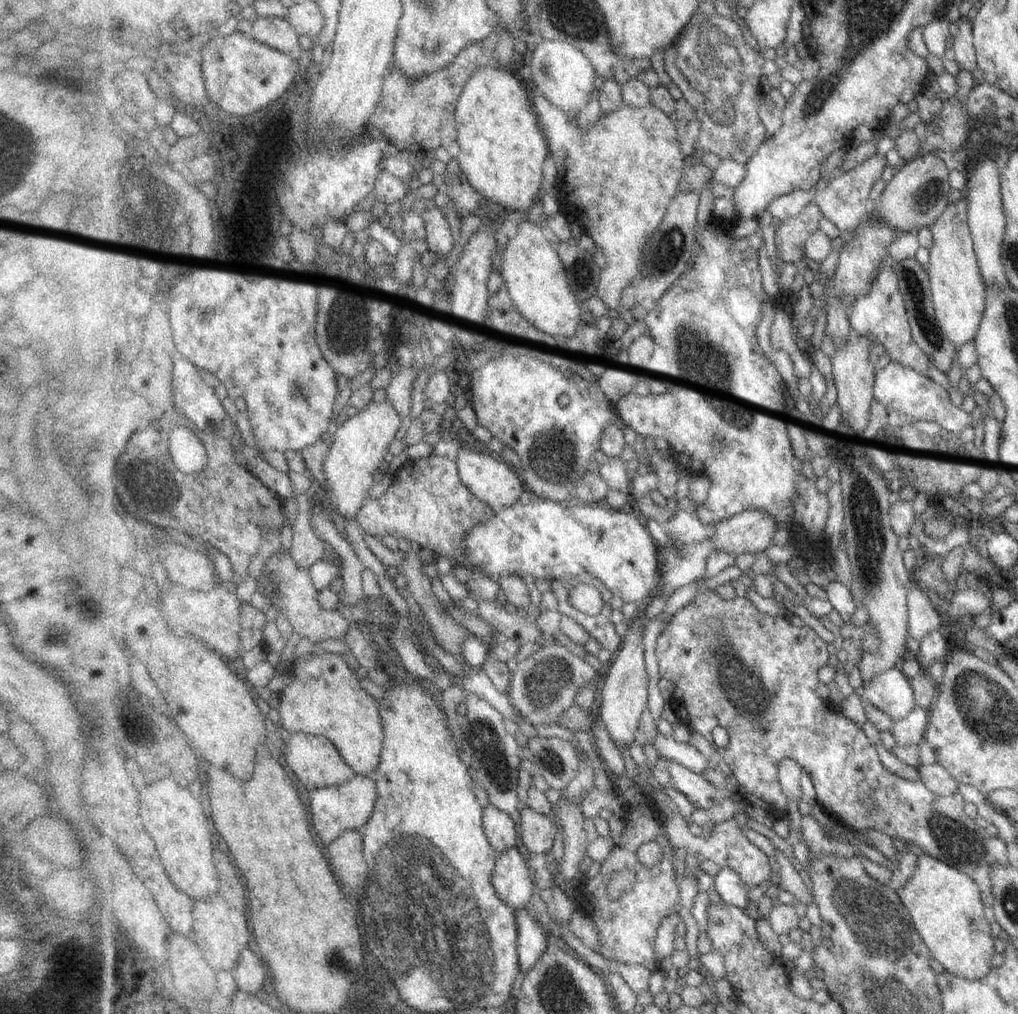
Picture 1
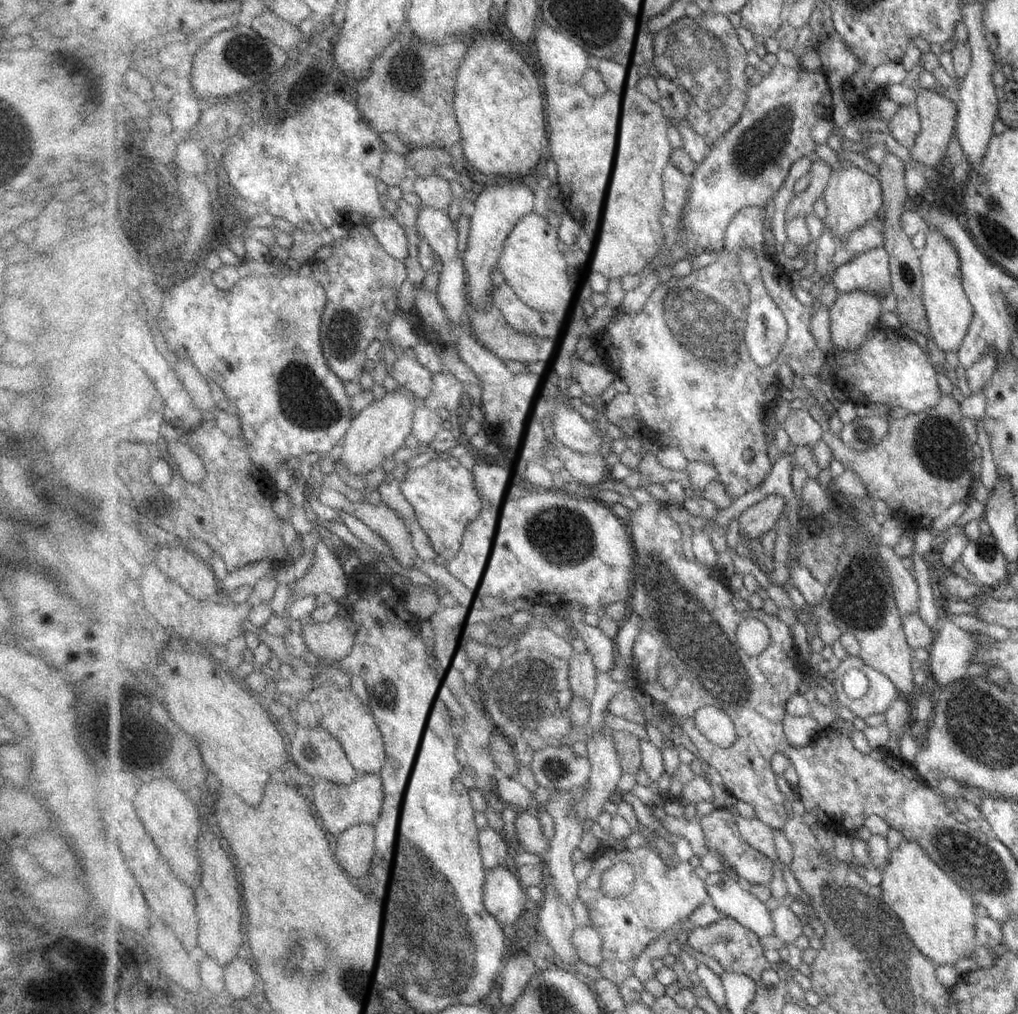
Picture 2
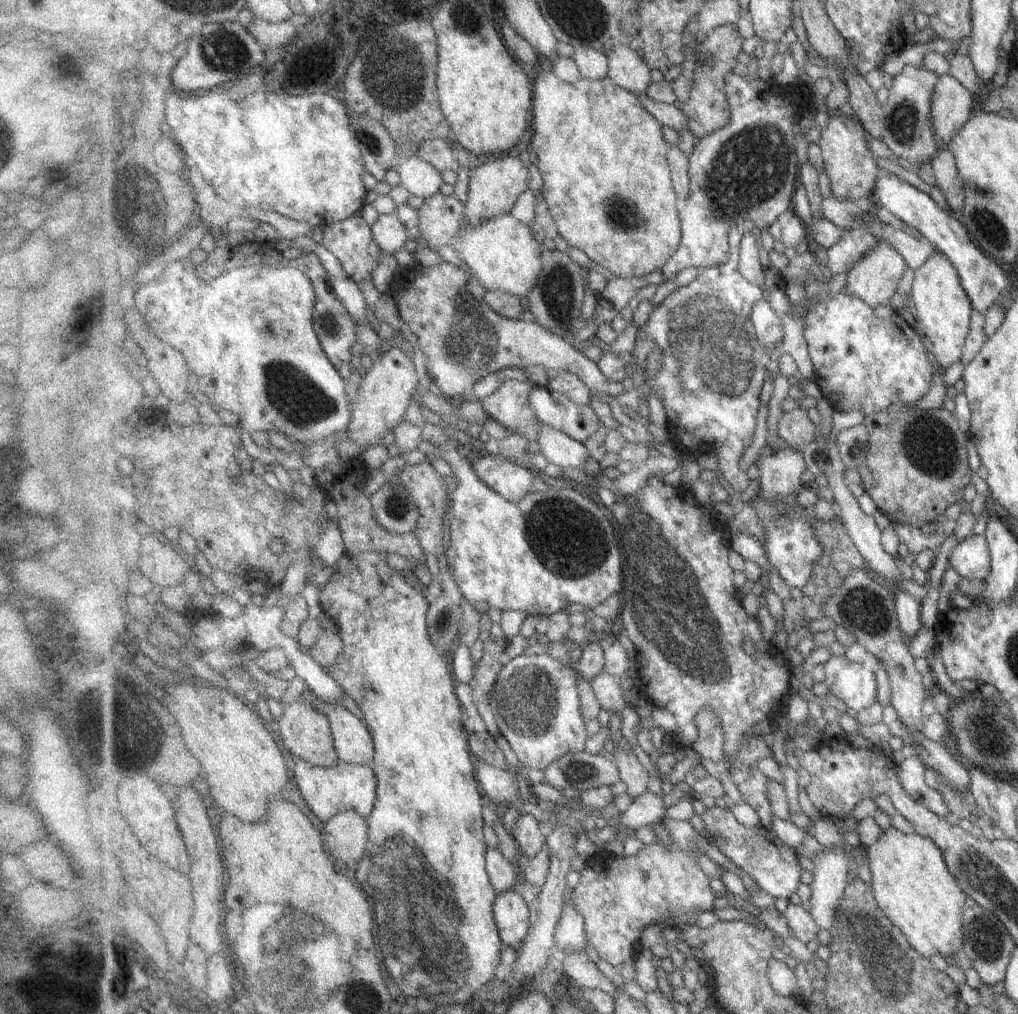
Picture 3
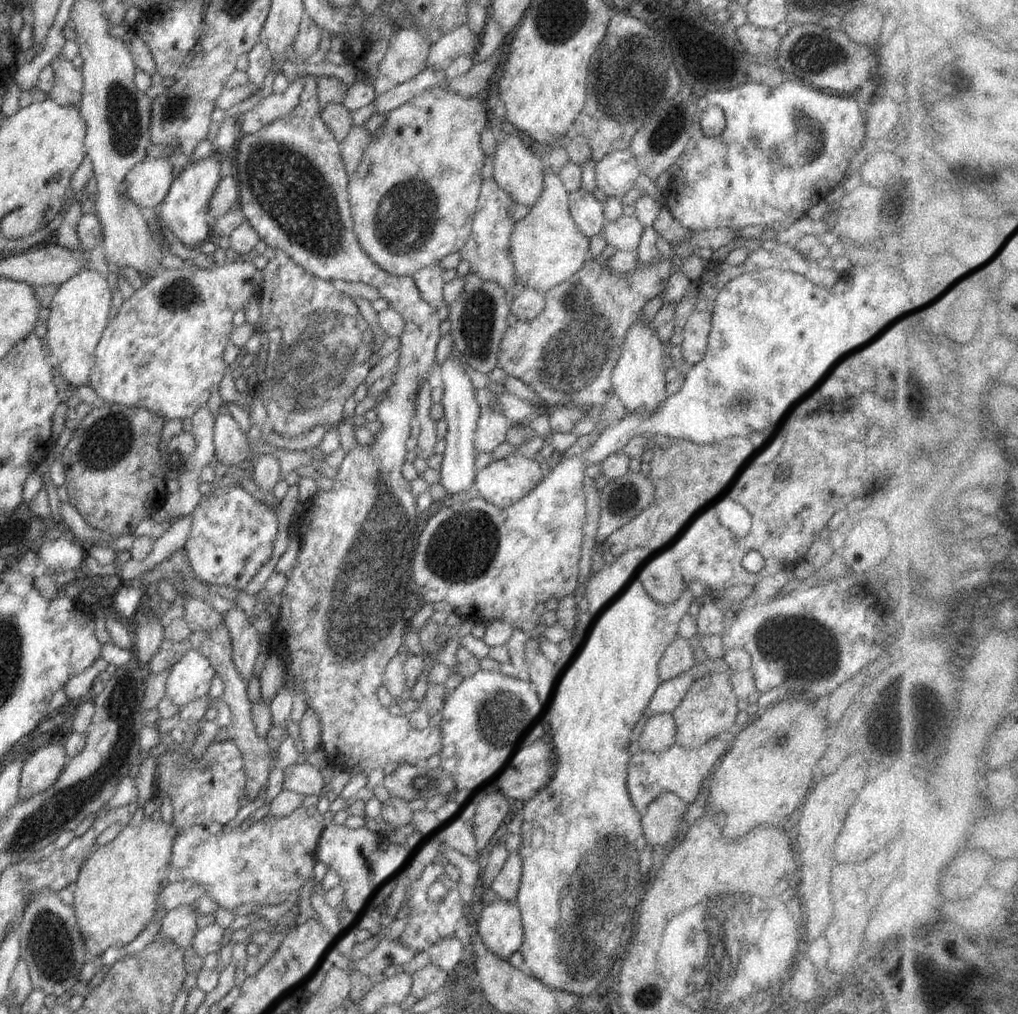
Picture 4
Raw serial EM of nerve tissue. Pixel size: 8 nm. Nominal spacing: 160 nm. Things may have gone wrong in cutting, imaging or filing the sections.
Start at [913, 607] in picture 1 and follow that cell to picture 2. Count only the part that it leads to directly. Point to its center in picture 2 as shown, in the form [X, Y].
[907, 595]

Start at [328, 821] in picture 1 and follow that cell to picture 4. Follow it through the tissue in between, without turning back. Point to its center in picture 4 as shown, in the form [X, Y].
[679, 771]

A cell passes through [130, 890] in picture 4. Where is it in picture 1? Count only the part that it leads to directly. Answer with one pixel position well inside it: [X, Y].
[949, 909]

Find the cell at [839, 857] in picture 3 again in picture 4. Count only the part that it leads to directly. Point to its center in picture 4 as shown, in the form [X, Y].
[179, 924]

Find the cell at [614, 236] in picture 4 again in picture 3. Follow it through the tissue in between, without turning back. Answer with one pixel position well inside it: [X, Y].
[390, 234]

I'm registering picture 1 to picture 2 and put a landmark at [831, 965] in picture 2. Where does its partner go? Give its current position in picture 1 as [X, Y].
[835, 963]

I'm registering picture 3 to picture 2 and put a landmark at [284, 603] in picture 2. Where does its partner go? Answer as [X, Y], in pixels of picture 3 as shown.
[276, 601]

